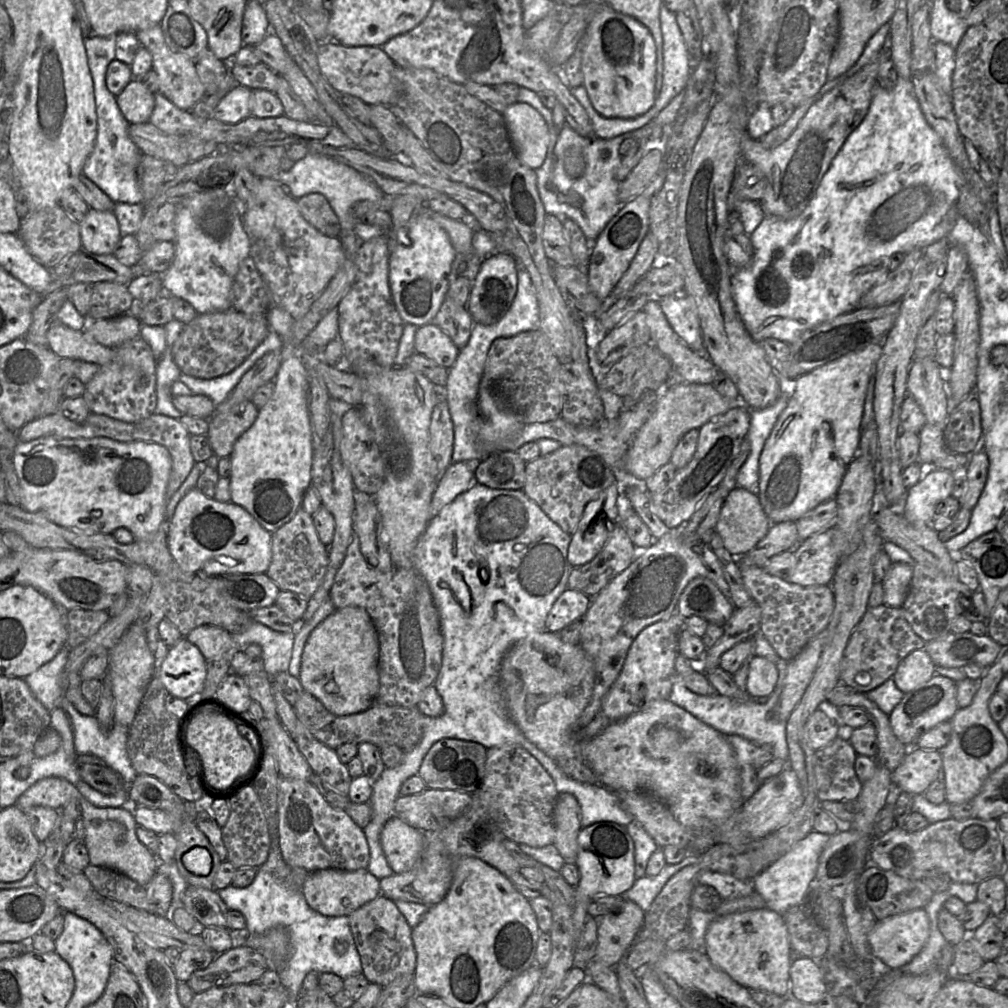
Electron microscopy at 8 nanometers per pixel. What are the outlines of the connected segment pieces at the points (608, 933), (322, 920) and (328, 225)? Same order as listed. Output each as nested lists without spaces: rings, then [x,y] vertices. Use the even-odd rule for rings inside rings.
[[[625,899],[617,913],[608,913],[598,920],[595,959],[614,968],[637,939],[645,911]]]
[[[279,827],[277,835],[272,836],[270,851],[267,860],[258,869],[253,882],[245,888],[236,888],[228,886],[218,890],[218,895],[225,903],[228,910],[236,910],[243,914],[246,921],[246,930],[248,934],[262,934],[270,929],[283,927],[289,934],[290,956],[282,969],[279,971],[281,985],[288,993],[288,999],[295,1003],[296,999],[302,993],[302,983],[304,977],[310,971],[318,973],[334,973],[345,979],[362,973],[360,955],[357,951],[354,938],[349,925],[349,918],[343,916],[325,916],[313,910],[305,900],[301,889],[292,887],[289,884],[278,881],[277,878],[283,878],[289,875],[291,866],[283,860],[279,846]]]
[[[322,194],[304,195],[297,199],[297,205],[303,218],[319,232],[329,237],[339,237],[339,219]]]

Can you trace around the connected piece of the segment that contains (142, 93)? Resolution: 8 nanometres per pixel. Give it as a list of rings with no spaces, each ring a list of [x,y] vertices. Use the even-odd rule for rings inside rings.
[[[132,79],[123,91],[116,96],[117,105],[131,124],[146,123],[154,109],[154,93],[139,80]]]

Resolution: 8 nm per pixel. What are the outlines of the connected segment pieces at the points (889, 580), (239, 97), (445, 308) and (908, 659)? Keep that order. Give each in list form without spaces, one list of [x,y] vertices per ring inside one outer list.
[[[892,562],[882,580],[883,604],[889,607],[901,607],[907,597],[912,576],[912,565]]]
[[[236,84],[214,109],[212,118],[235,124],[251,116],[252,90]]]
[[[446,296],[432,323],[444,330],[460,350],[469,341],[474,322],[466,306],[460,306]]]
[[[925,649],[910,652],[898,665],[892,679],[904,693],[919,688],[936,674],[937,667]]]

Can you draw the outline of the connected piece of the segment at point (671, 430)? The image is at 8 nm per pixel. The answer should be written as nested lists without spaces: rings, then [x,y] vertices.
[[[670,382],[668,386],[658,393],[654,412],[636,432],[625,456],[625,471],[641,481],[647,480],[670,461],[674,448],[685,433],[691,429],[700,429],[712,418],[727,412],[737,404],[739,403],[721,396],[712,384]]]

